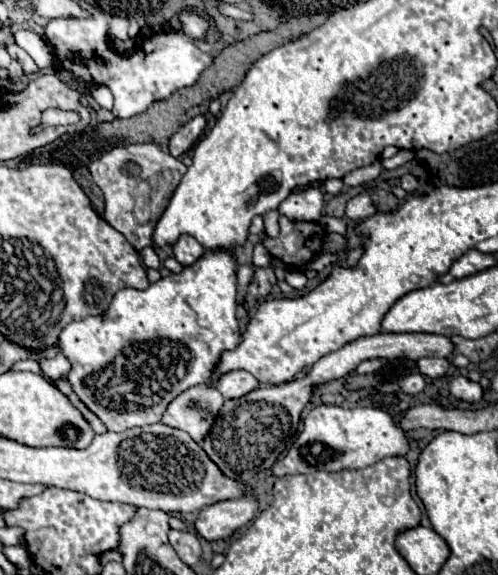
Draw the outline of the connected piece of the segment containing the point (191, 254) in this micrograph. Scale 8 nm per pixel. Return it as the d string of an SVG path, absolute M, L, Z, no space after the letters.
M182 235L174 245L172 245L174 257L178 263L182 263L184 267L196 263L202 255L204 255L204 247L190 235Z

